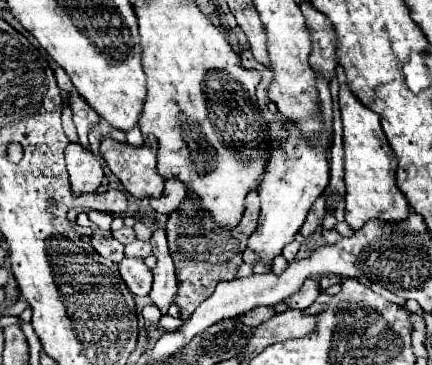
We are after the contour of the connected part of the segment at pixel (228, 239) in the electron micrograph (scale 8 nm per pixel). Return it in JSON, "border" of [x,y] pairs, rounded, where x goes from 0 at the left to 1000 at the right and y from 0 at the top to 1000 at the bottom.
{"border":[[[593,529],[574,534],[569,578],[556,605],[556,622],[542,633],[491,633],[481,638],[458,595],[454,578],[454,545],[431,540],[417,562],[412,578],[389,589],[384,605],[384,649],[389,649],[389,677],[398,688],[398,710],[407,726],[407,759],[412,759],[412,803],[403,830],[421,847],[421,874],[435,874],[444,852],[500,792],[509,770],[537,770],[546,759],[551,732],[560,726],[560,693],[569,682],[574,649],[588,638],[593,611],[597,611],[597,584],[602,584],[602,545]]]}

